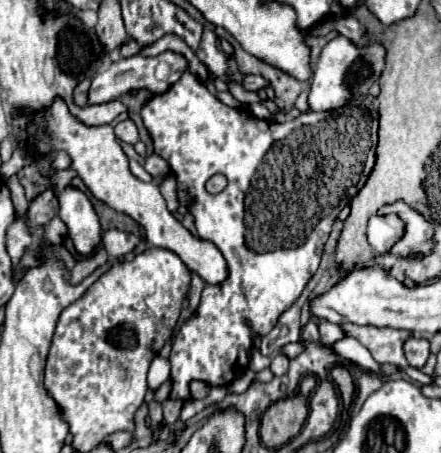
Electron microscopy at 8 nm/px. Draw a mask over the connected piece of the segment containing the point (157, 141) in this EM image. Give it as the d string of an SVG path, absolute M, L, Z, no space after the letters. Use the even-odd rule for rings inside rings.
M185 72L167 92L153 96L141 108L141 118L153 138L155 154L169 164L177 180L179 204L187 206L191 212L199 238L213 242L225 256L229 268L229 276L221 284L205 284L197 310L181 324L175 336L169 356L173 384L169 394L171 400L193 400L189 388L193 380L215 388L229 386L243 376L249 366L249 346L253 346L253 338L265 336L275 328L281 314L295 304L317 272L323 246L339 210L349 206L349 200L365 186L377 160L378 111L367 96L353 96L349 104L359 106L329 112L303 112L279 124L255 118L243 108L225 106L197 76ZM213 174L223 174L227 178L227 188L221 194L209 194L205 190L205 182Z

